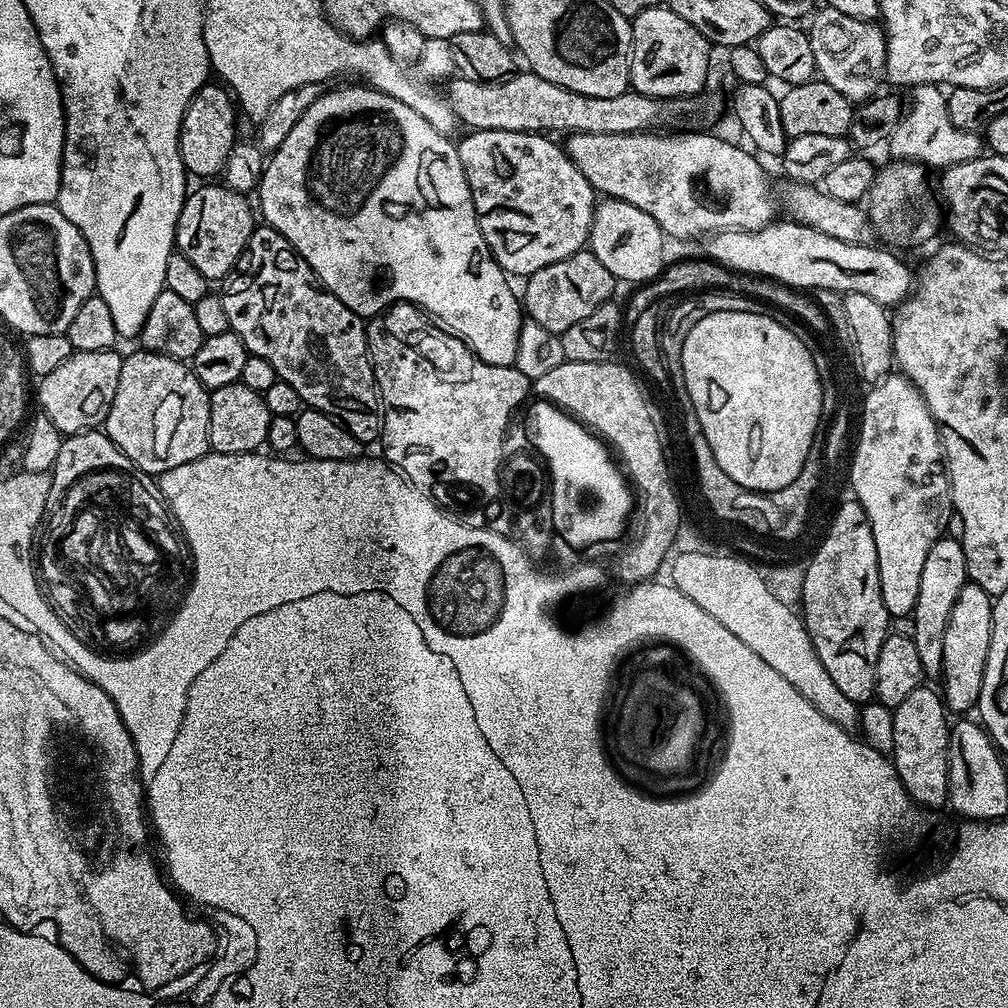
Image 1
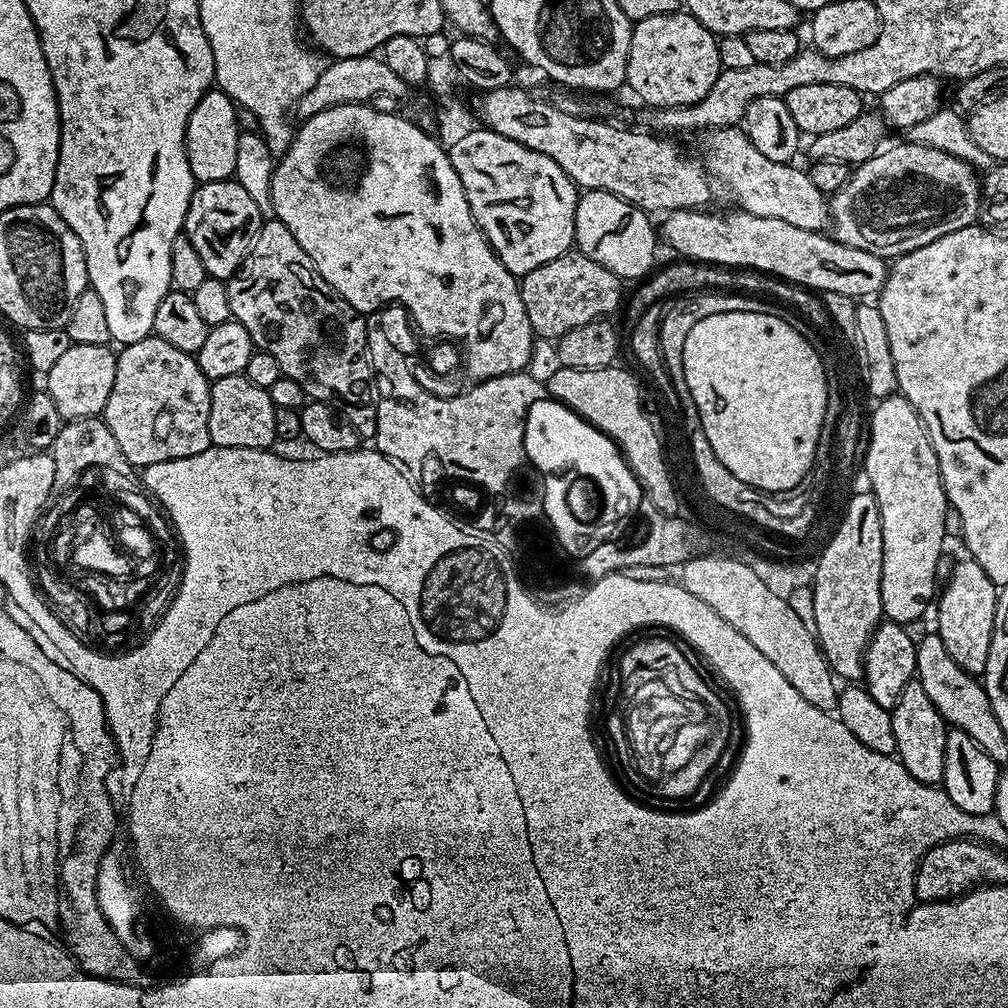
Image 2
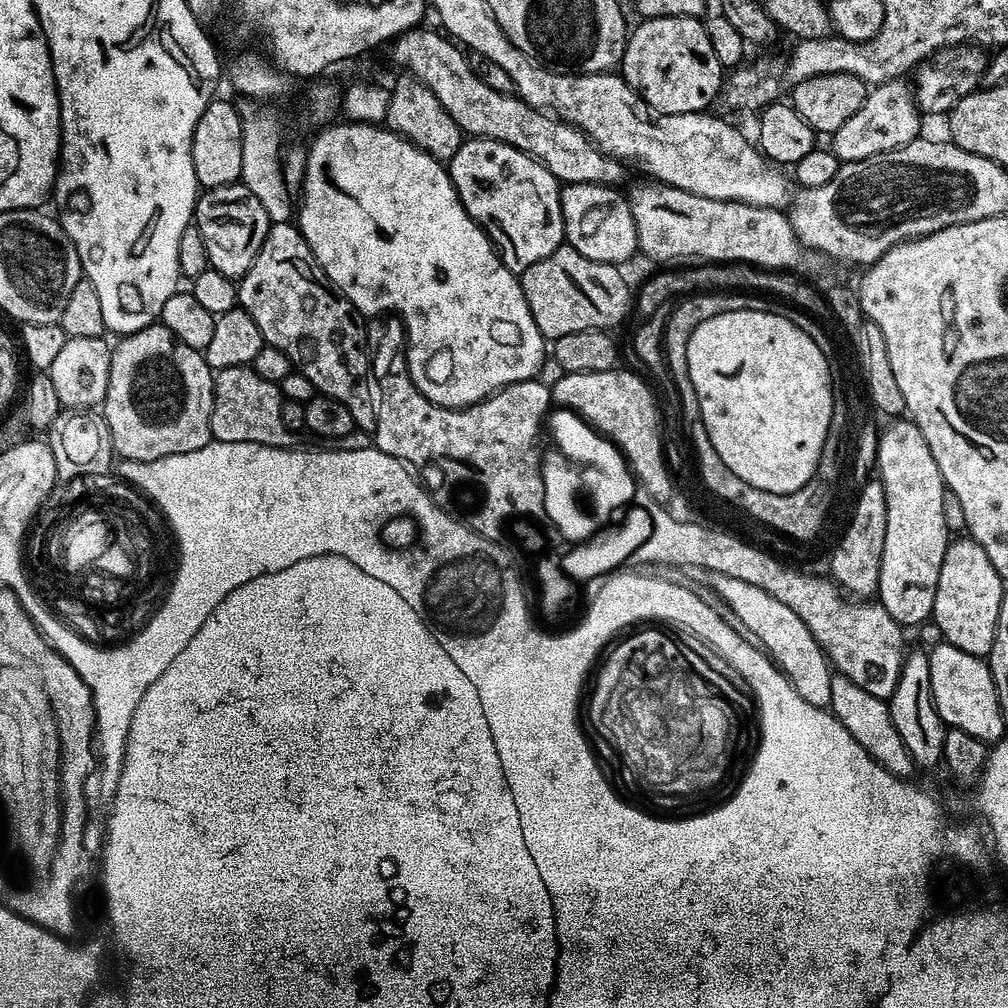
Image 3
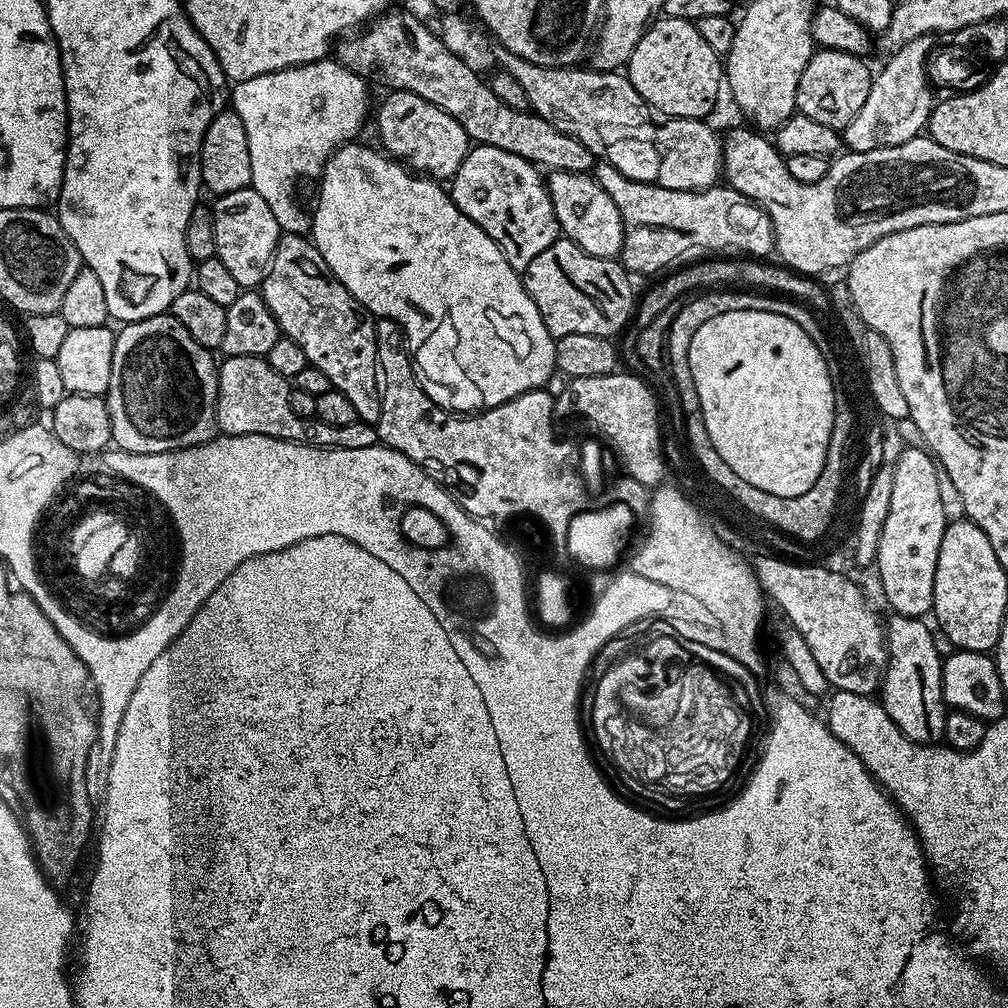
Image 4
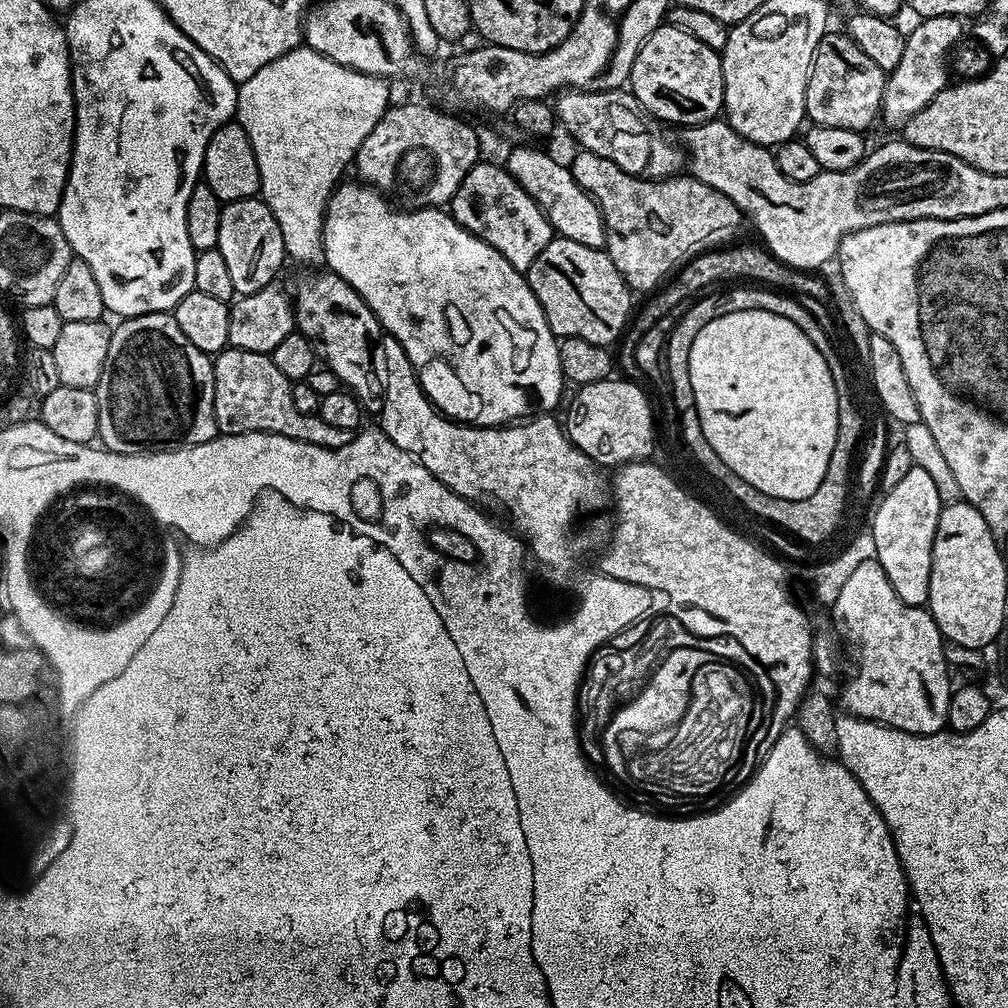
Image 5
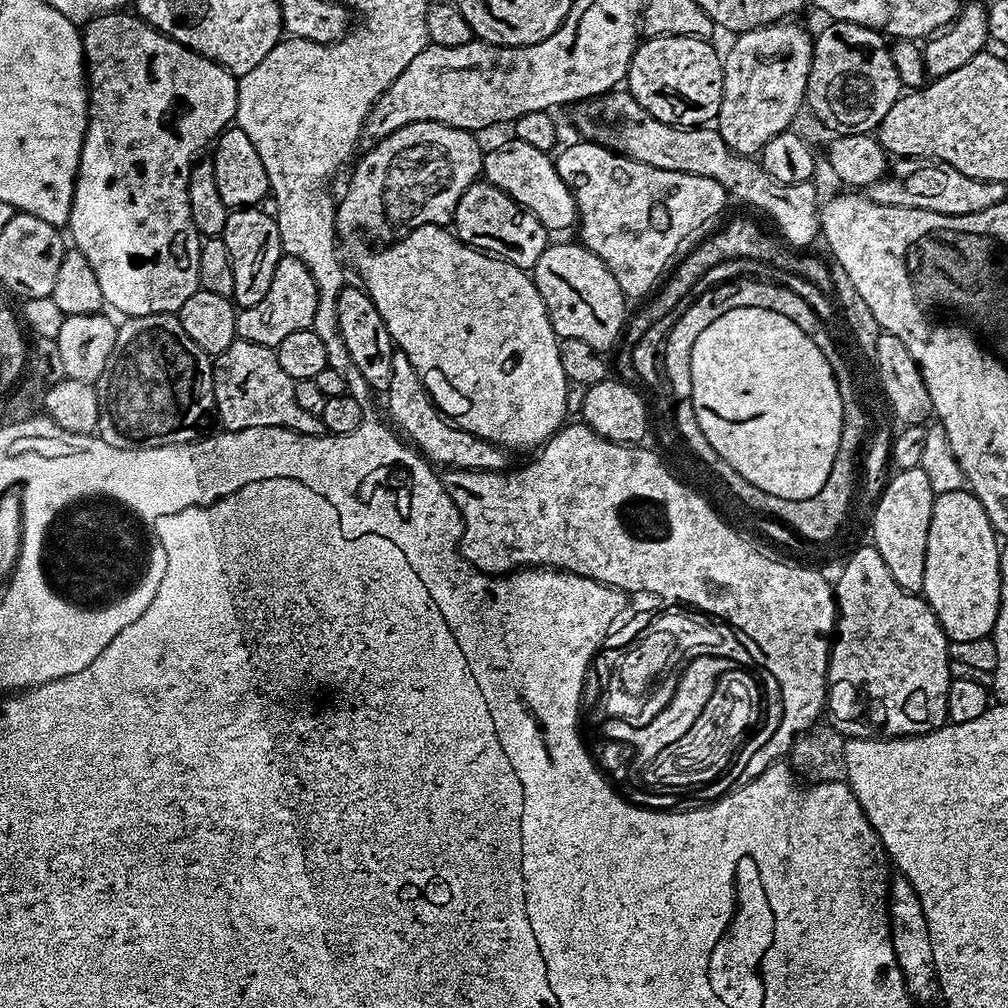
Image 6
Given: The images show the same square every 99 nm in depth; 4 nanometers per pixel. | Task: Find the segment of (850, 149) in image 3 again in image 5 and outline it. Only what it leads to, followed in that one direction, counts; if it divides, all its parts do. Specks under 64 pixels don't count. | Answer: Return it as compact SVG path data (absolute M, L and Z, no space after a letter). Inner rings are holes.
M928 17L918 24L905 35L901 61L885 79L880 116L890 126L899 127L947 87L950 80L947 58L961 41L963 23L959 17Z

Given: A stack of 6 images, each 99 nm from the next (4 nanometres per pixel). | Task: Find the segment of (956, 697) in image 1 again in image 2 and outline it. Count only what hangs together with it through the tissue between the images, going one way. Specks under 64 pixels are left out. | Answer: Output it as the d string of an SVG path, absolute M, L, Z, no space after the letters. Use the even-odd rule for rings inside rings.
M971 558L963 559L951 565L946 576L948 581L945 584L943 581L942 591L935 605L936 612L934 608L934 619L936 632L942 638L950 658L954 658L957 666L968 675L979 677L986 670L986 662L990 658L998 585L986 578L986 570L982 570L978 562Z

